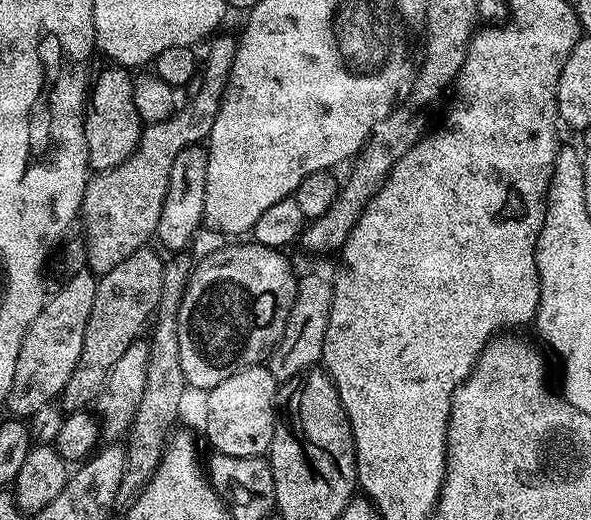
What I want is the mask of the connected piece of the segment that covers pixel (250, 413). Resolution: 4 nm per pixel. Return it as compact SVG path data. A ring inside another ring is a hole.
M255 365L232 373L232 377L205 392L206 439L217 454L249 459L267 454L272 441L279 386L279 380L272 377L269 366Z

